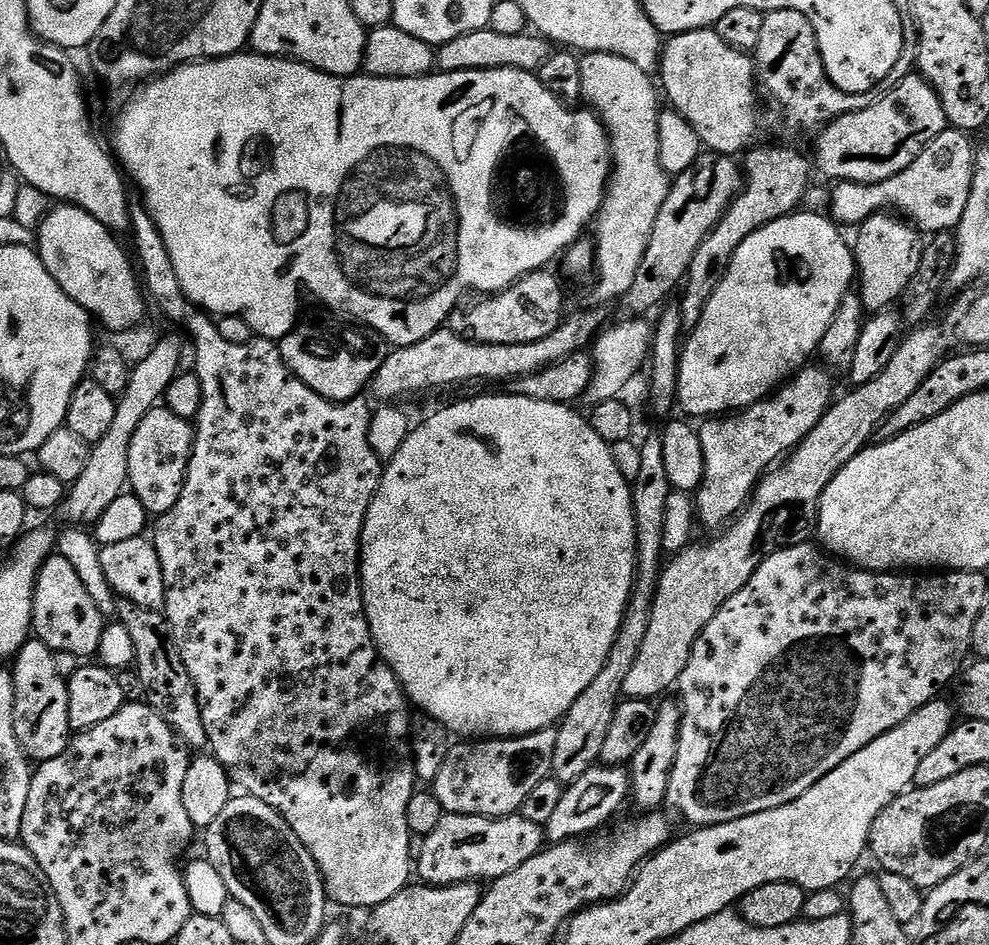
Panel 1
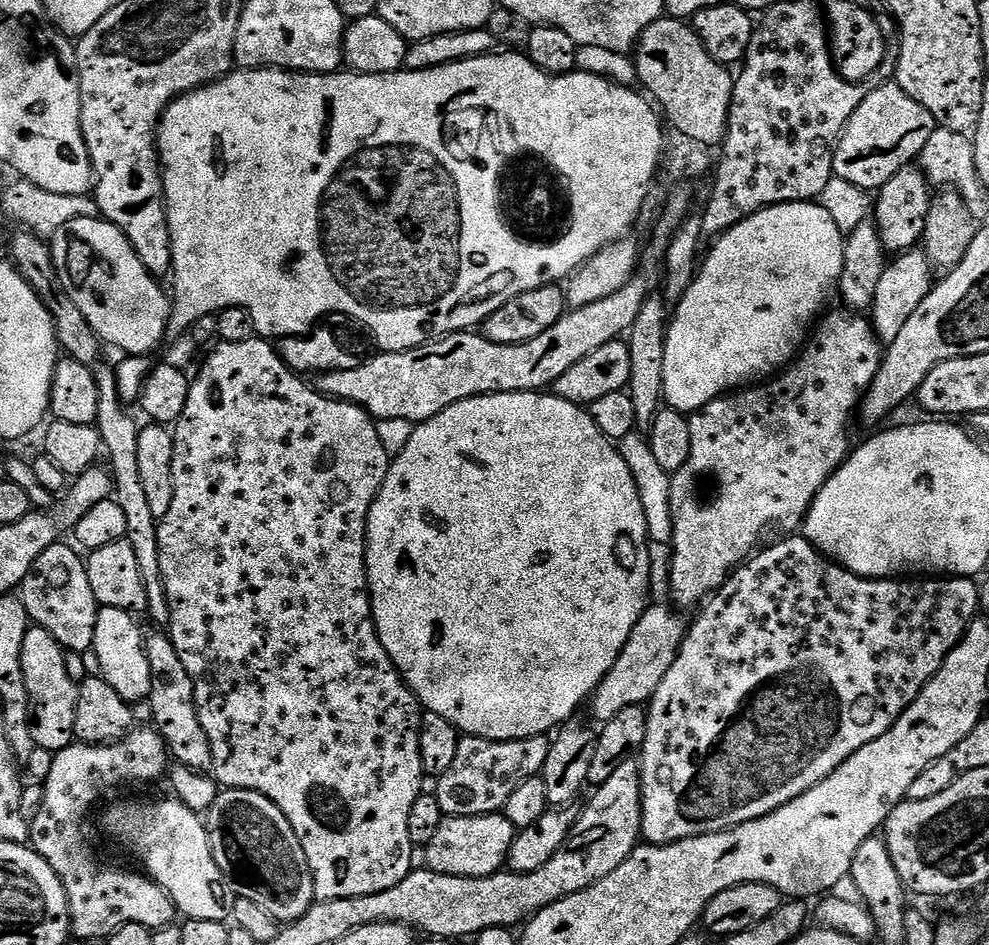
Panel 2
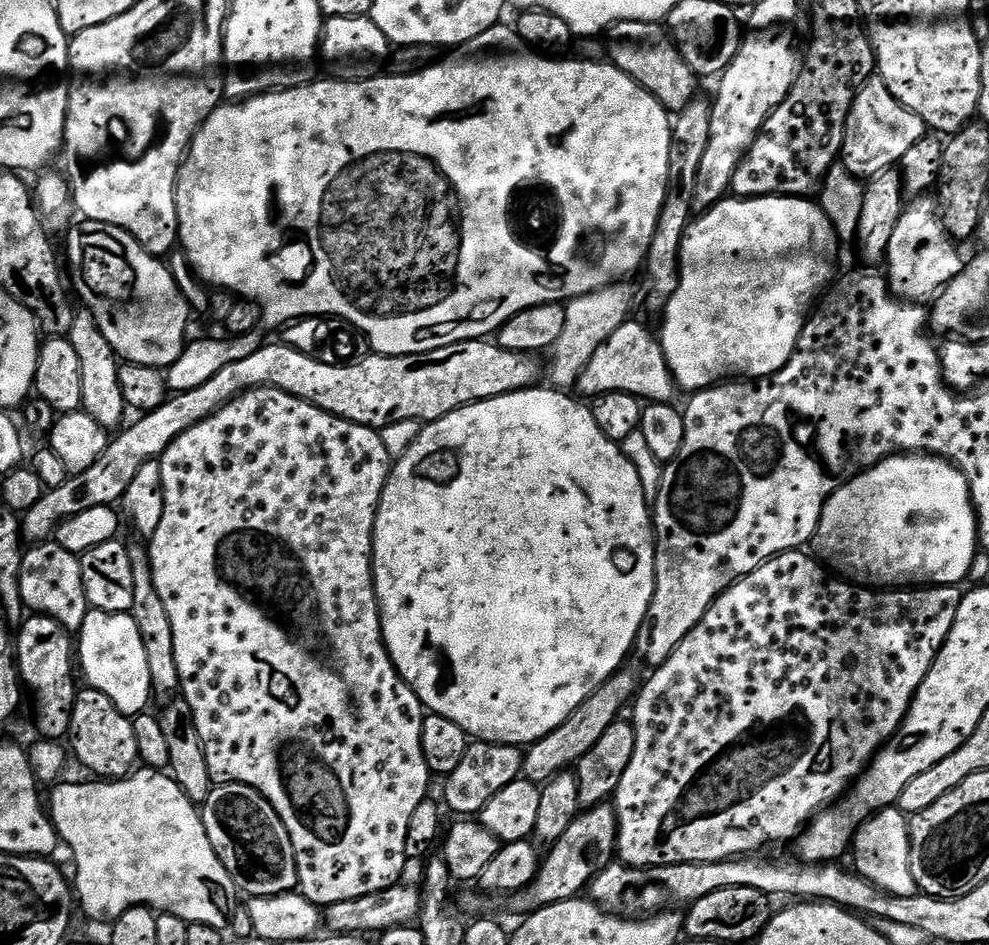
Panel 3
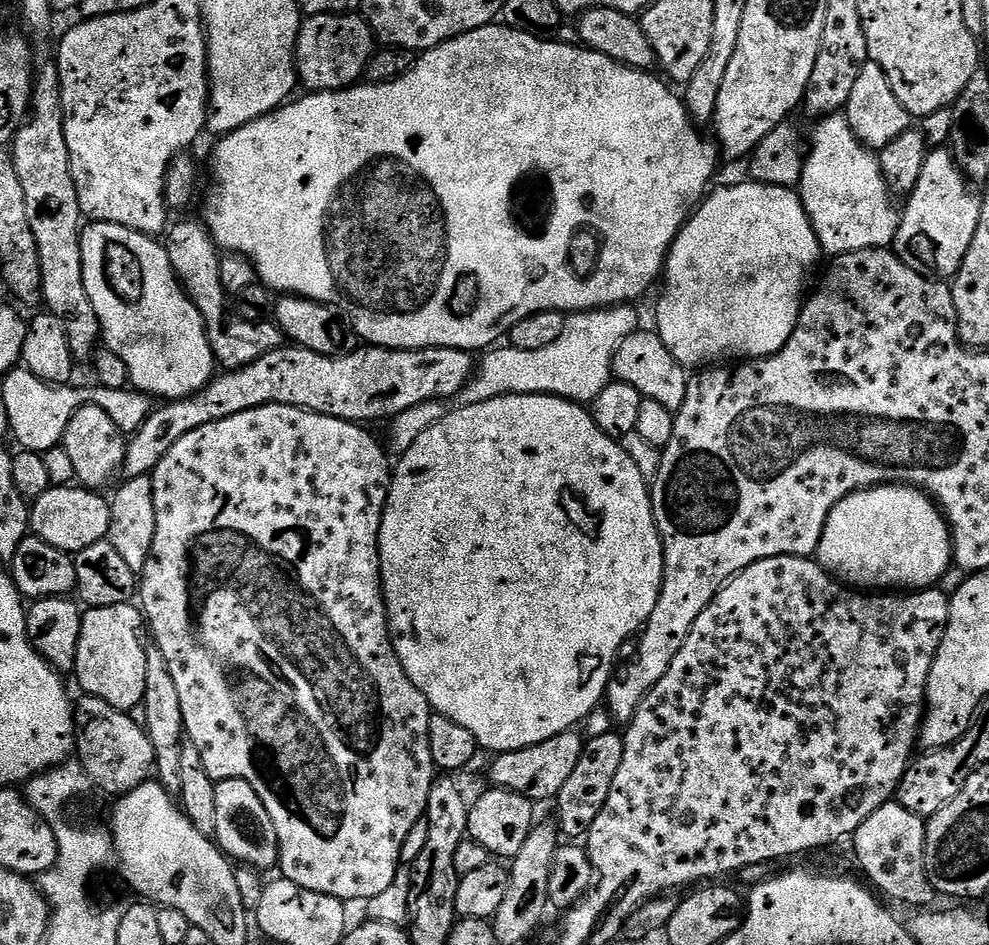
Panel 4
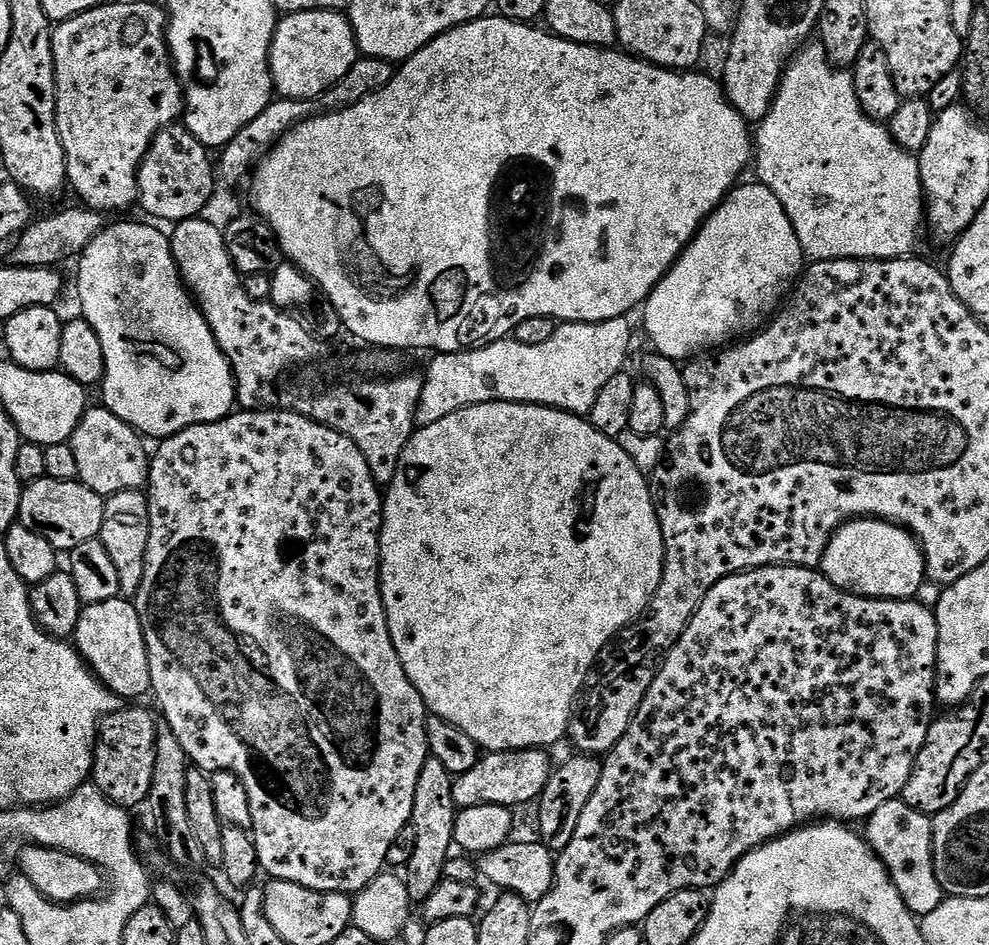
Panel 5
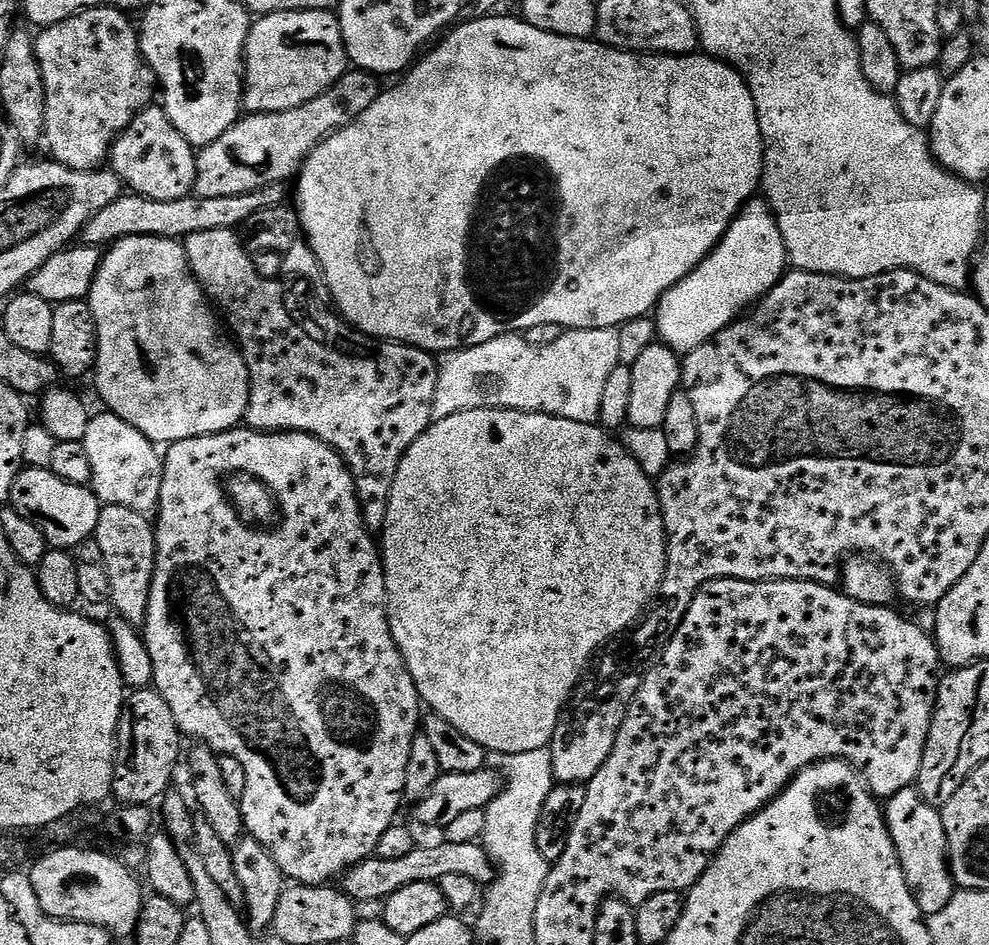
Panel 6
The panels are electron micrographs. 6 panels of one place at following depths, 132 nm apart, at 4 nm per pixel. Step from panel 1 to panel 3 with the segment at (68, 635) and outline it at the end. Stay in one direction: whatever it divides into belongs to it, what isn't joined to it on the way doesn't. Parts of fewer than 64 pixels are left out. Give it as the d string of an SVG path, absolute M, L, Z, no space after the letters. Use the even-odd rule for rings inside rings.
M55 542L33 543L25 551L22 558L20 589L22 590L22 602L29 613L49 616L62 625L69 634L79 633L86 621L90 605L86 598L86 590L82 586L82 566L80 565L80 556L77 553L66 550L62 545Z

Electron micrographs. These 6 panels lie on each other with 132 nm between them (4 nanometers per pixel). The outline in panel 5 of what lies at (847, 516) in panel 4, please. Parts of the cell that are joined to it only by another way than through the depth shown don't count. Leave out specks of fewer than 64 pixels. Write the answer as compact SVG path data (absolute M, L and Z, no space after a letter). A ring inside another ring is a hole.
M857 518L843 524L832 535L832 541L826 546L819 571L843 592L852 592L856 596L869 596L871 600L911 600L921 595L920 587L926 584L924 552L920 549L920 541L899 524L875 518Z

